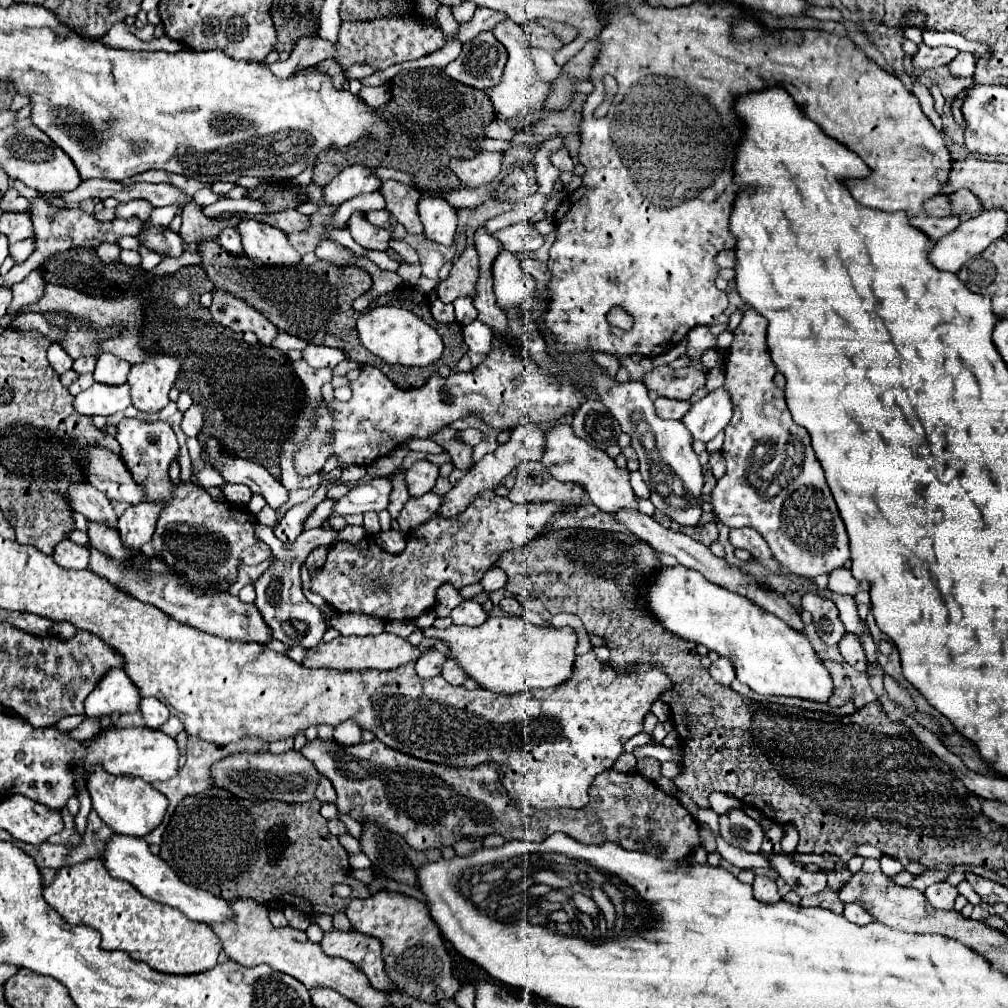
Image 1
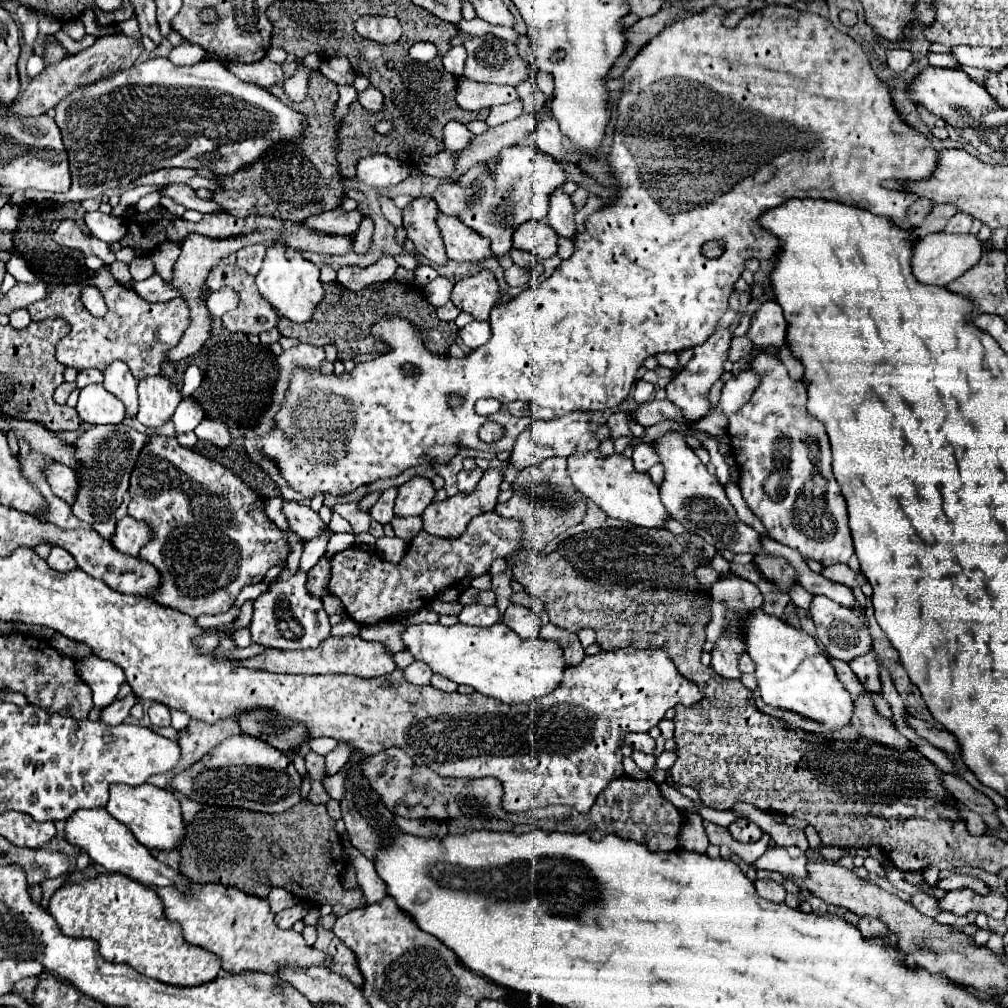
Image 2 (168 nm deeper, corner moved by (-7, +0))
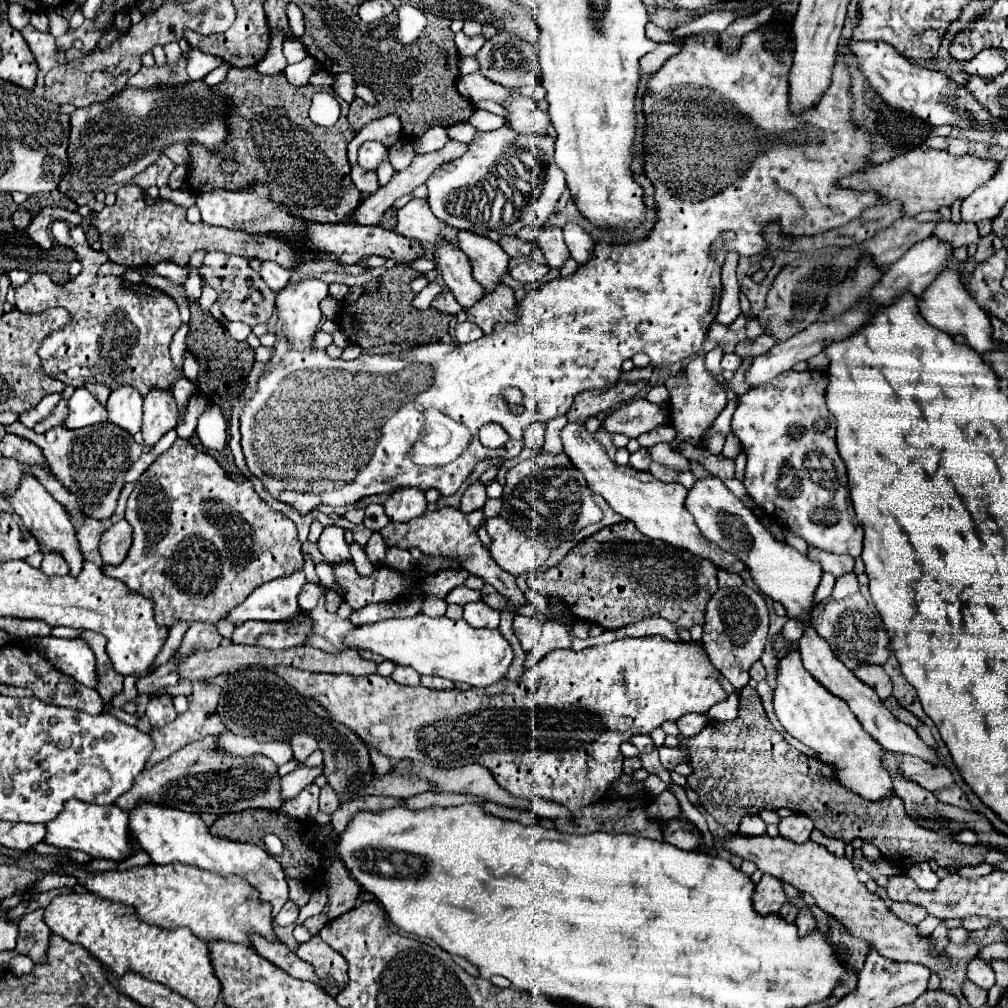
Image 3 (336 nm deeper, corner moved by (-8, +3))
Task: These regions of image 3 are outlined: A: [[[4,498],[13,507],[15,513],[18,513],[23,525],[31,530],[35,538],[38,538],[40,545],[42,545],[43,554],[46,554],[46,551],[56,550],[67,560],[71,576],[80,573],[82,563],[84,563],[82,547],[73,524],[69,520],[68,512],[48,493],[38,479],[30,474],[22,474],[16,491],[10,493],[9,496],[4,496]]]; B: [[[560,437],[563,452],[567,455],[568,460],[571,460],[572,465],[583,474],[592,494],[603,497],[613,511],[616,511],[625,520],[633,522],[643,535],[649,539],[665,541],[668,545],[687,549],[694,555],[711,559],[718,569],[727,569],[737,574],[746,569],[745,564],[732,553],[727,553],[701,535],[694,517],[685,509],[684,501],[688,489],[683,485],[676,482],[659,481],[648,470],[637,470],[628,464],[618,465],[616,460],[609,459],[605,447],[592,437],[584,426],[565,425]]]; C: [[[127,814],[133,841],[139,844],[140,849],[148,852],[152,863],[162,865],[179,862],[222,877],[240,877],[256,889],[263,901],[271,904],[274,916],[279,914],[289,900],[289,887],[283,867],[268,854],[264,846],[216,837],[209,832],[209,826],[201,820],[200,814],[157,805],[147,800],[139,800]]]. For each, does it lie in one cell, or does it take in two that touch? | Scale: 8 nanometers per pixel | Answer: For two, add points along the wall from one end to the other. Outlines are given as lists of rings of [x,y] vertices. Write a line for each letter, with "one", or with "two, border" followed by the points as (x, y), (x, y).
A: one
B: one
C: one

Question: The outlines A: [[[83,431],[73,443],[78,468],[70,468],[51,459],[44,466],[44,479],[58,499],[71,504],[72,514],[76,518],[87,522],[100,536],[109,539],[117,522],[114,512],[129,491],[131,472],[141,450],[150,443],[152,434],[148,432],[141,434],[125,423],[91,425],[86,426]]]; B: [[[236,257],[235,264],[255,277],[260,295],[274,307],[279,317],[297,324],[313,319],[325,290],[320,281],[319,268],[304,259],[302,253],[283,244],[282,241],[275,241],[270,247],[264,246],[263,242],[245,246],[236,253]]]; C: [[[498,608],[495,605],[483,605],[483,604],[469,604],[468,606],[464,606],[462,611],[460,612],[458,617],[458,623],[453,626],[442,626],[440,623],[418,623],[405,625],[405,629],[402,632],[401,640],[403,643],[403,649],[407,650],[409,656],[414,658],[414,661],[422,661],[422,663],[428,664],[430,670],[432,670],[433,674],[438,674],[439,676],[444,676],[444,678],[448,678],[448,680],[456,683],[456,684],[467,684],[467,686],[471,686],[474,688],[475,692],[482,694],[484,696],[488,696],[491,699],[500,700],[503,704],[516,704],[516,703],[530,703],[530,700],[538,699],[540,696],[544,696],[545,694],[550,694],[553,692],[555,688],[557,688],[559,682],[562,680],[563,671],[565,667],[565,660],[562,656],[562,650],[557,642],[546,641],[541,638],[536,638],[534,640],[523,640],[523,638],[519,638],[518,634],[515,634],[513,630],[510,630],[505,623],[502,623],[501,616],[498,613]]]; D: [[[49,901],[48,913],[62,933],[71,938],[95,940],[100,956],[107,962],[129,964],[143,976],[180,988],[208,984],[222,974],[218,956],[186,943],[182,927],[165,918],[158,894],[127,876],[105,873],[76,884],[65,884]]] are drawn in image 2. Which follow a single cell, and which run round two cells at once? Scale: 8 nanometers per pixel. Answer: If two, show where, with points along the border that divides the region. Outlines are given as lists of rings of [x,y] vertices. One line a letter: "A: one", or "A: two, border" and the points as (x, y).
A: two, border (75, 469), (74, 475), (77, 479), (78, 487), (72, 504)
B: two, border (267, 247), (261, 267), (255, 277)
C: two, border (500, 621), (487, 627), (478, 627), (459, 622)
D: one

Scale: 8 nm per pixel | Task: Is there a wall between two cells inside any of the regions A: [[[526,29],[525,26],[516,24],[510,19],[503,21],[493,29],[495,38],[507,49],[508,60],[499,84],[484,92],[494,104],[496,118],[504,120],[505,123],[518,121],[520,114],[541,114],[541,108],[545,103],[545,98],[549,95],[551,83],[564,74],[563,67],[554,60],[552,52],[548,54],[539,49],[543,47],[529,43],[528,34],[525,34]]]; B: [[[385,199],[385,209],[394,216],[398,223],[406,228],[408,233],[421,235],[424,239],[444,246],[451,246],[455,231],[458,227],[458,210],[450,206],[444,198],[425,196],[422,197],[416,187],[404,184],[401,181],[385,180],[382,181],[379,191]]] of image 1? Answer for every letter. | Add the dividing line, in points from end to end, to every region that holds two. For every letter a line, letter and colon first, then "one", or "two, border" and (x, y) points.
A: two, border (532, 45), (530, 56), (536, 71), (544, 81), (550, 84)
B: two, border (422, 197), (417, 203), (417, 215), (422, 227), (421, 235)

